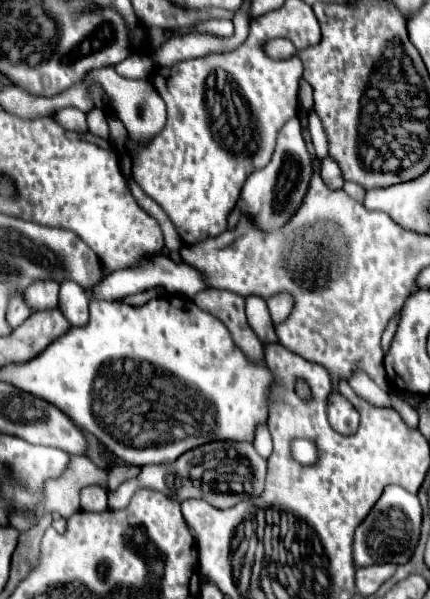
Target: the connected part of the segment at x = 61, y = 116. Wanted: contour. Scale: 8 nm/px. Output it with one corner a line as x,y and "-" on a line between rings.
61,108
61,110
53,112
53,118
57,118
57,122
61,122
67,130
77,130
77,132
87,130
85,114
77,108

